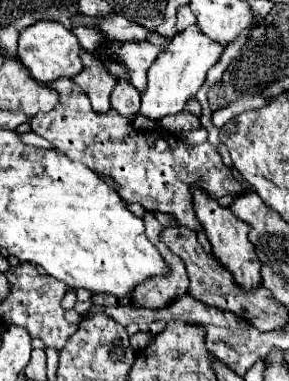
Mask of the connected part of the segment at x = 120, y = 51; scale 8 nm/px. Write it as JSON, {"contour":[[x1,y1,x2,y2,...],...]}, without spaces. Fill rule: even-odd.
{"contour":[[107,41,101,45,99,55,127,67,131,85,143,91,147,87,149,65,157,59,161,49,163,47,149,45,147,41]]}

